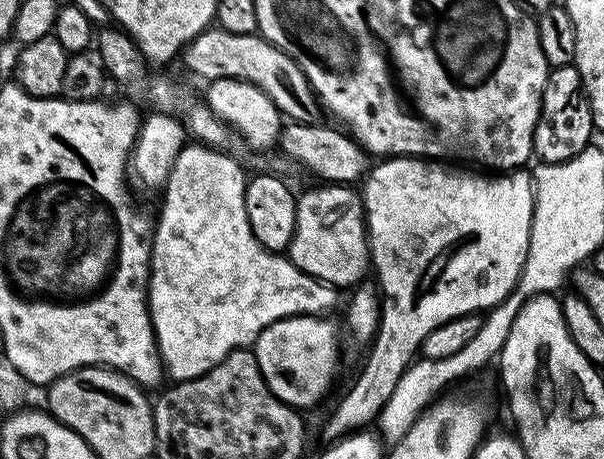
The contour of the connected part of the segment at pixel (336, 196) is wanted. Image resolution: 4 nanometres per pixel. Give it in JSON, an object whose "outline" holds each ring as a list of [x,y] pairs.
{"outline":[[[321,183],[318,189],[309,189],[305,194],[297,197],[297,213],[293,216],[293,236],[289,239],[287,256],[294,267],[311,275],[317,281],[334,287],[349,285],[353,287],[366,275],[370,266],[369,243],[365,231],[365,211],[360,196],[353,193],[345,183]]]}

